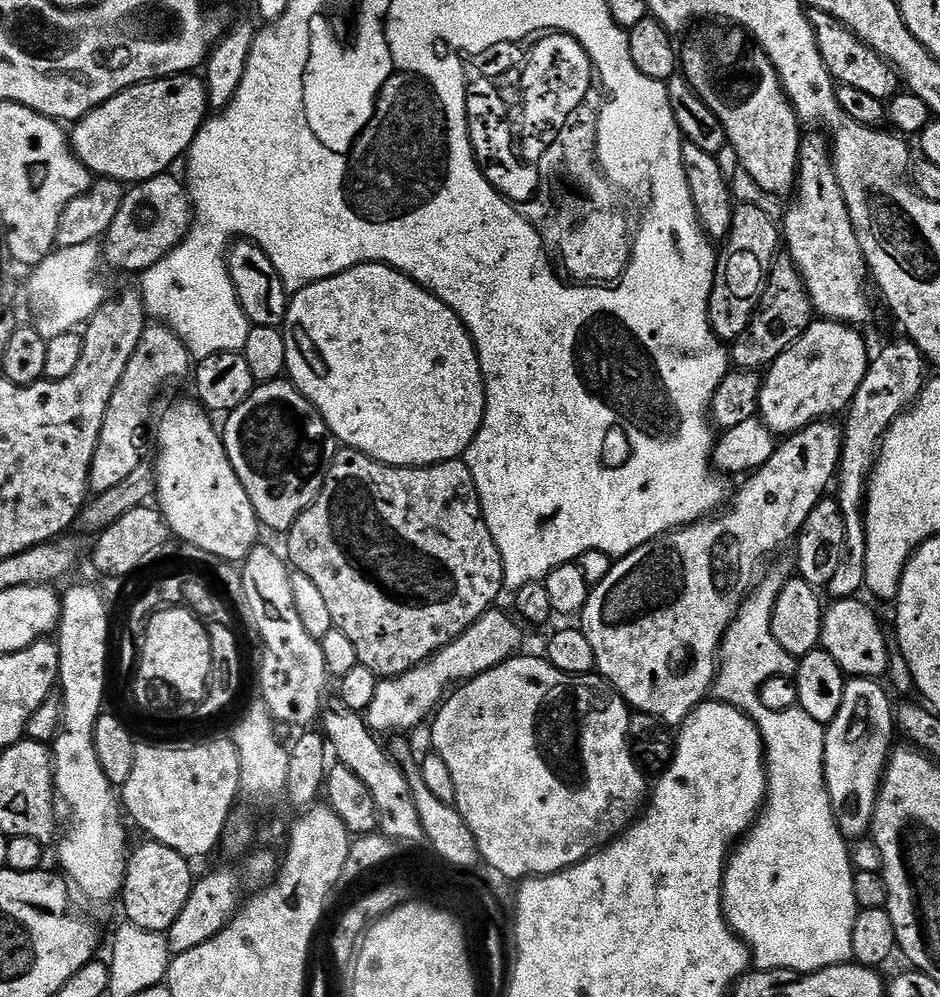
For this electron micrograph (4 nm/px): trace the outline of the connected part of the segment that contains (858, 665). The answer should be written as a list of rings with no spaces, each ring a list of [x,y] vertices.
[[[853,598],[851,600],[837,600],[827,605],[822,622],[822,634],[820,642],[823,651],[828,652],[834,662],[843,670],[845,677],[855,678],[866,676],[869,678],[880,678],[888,671],[888,657],[890,655],[890,640],[884,637],[884,628],[876,617],[876,612],[868,604],[863,604],[863,599]]]

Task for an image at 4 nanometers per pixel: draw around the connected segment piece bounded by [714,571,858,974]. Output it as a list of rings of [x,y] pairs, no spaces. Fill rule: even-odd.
[[[769,571],[757,583],[756,587],[748,593],[748,599],[744,601],[744,605],[738,610],[736,619],[732,625],[726,630],[724,642],[720,646],[720,659],[718,661],[718,671],[716,674],[716,683],[714,685],[715,699],[721,704],[729,704],[738,710],[742,710],[749,718],[756,723],[760,736],[764,739],[764,763],[768,770],[768,795],[764,801],[764,807],[761,808],[759,816],[756,818],[756,823],[748,829],[747,836],[743,837],[735,845],[734,851],[729,855],[726,861],[724,870],[724,890],[722,893],[722,903],[724,906],[724,918],[728,921],[729,928],[732,929],[735,935],[739,936],[750,949],[750,960],[753,965],[761,972],[779,972],[781,970],[793,974],[807,974],[809,972],[821,972],[823,968],[829,968],[835,964],[846,964],[853,959],[852,954],[852,939],[854,938],[854,922],[856,921],[856,899],[854,898],[854,878],[856,872],[852,868],[852,856],[848,853],[850,847],[849,841],[841,834],[840,827],[836,824],[834,818],[834,810],[830,802],[830,794],[828,787],[824,781],[824,729],[825,725],[816,724],[814,718],[810,718],[810,714],[793,710],[791,712],[771,712],[766,710],[766,706],[762,706],[760,701],[760,687],[770,678],[775,676],[786,676],[789,678],[795,677],[798,667],[797,657],[791,656],[786,650],[782,650],[782,646],[778,646],[778,642],[774,638],[774,630],[772,629],[772,615],[774,614],[774,606],[778,594],[784,588],[785,577],[779,576],[778,573]]]

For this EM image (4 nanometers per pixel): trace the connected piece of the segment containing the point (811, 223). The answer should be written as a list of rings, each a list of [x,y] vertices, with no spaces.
[[[812,132],[803,137],[800,142],[800,161],[796,171],[796,186],[794,197],[796,201],[788,208],[788,213],[782,220],[782,240],[788,248],[787,255],[792,257],[796,268],[800,271],[802,282],[808,291],[815,315],[825,320],[837,320],[840,324],[861,326],[872,320],[872,300],[868,297],[870,288],[870,273],[868,263],[864,260],[864,252],[856,237],[852,219],[846,206],[846,198],[842,194],[842,186],[838,186],[836,171],[832,165],[830,144],[818,133]]]

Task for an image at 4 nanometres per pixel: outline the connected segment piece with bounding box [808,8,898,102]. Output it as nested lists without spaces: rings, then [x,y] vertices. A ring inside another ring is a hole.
[[[817,8],[808,12],[808,21],[811,22],[812,28],[816,32],[822,62],[826,62],[826,70],[837,85],[845,84],[846,87],[861,92],[864,95],[861,97],[872,102],[887,102],[897,95],[898,73],[896,69],[874,50],[867,48],[849,28],[845,28],[833,16]]]

